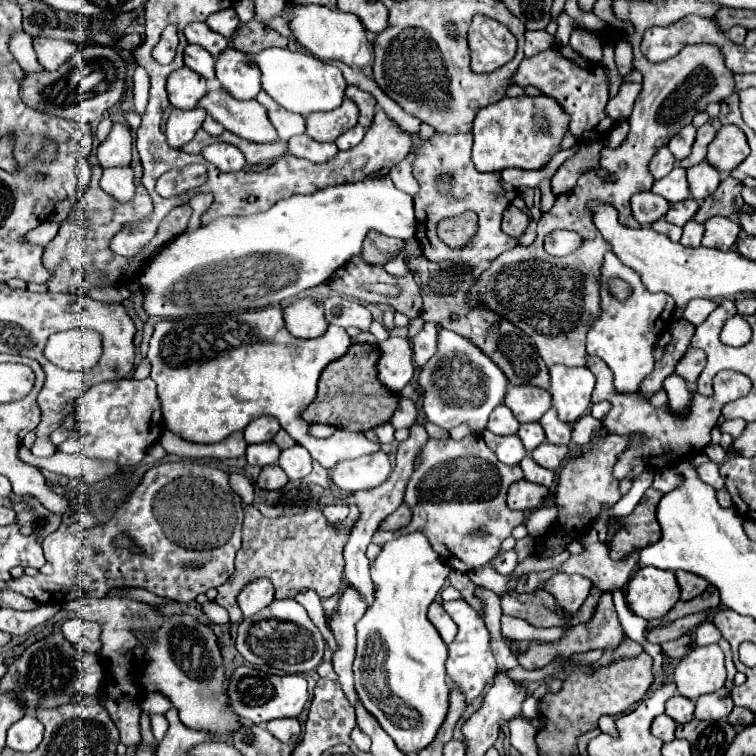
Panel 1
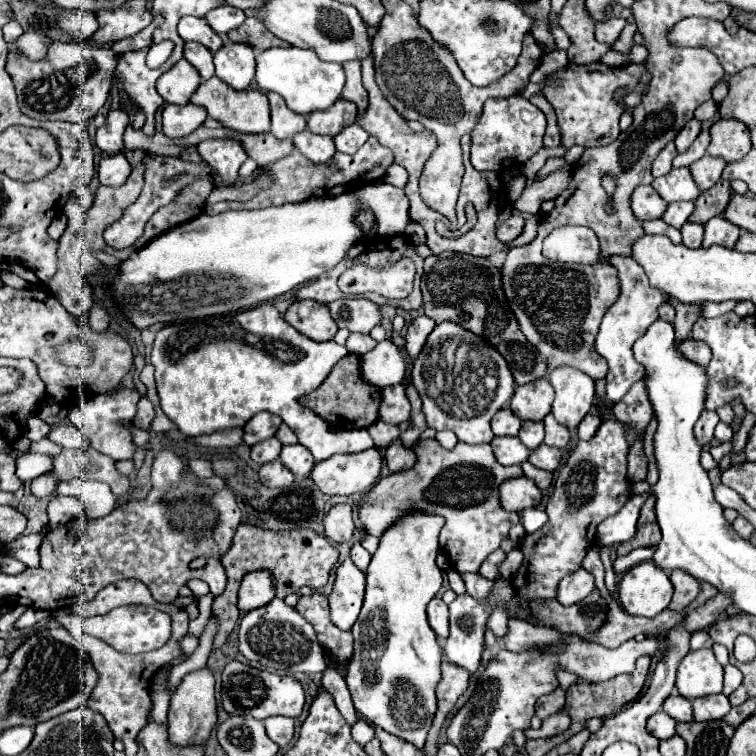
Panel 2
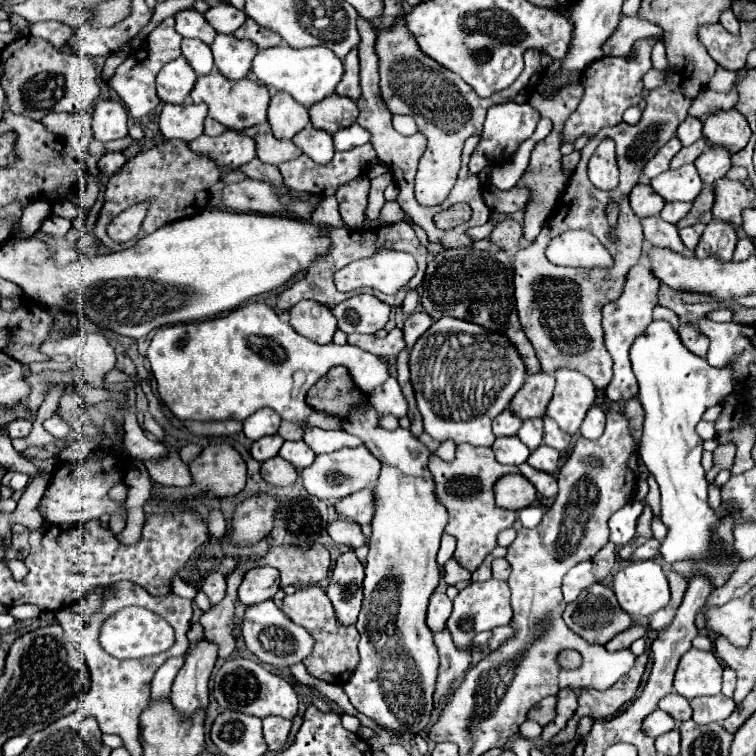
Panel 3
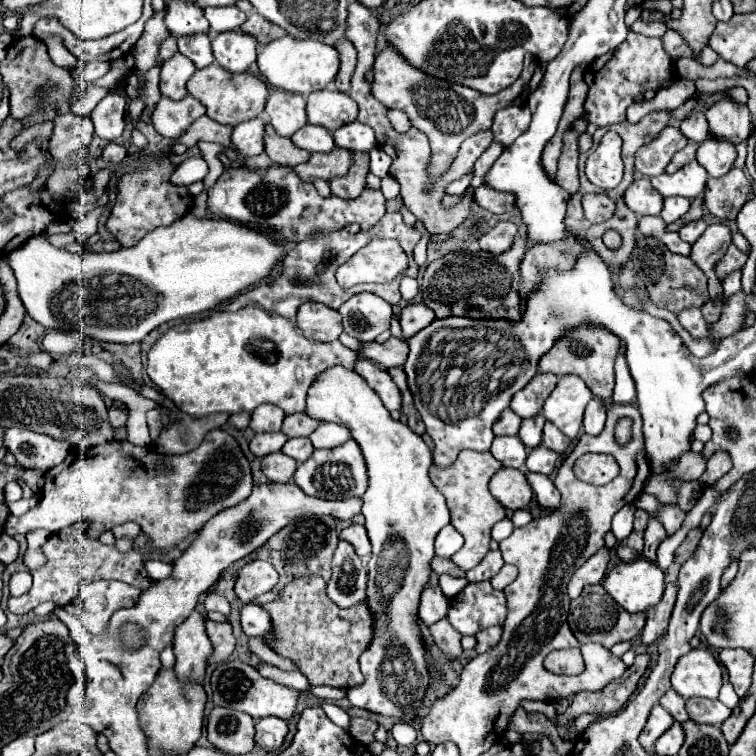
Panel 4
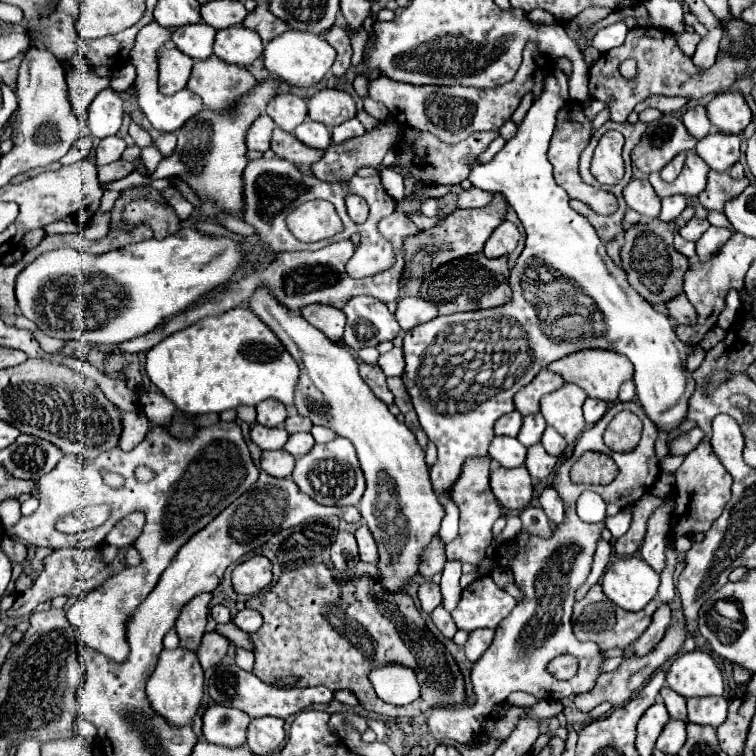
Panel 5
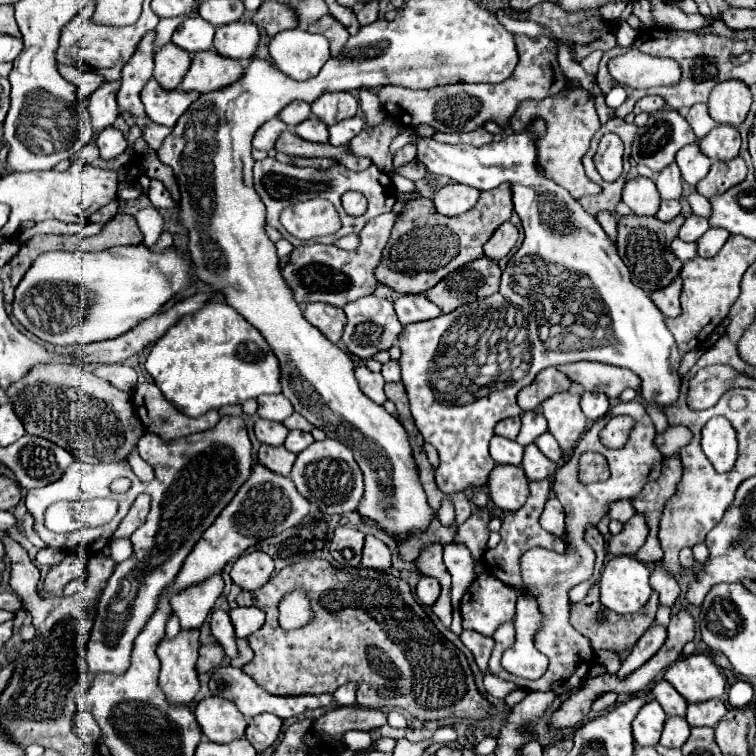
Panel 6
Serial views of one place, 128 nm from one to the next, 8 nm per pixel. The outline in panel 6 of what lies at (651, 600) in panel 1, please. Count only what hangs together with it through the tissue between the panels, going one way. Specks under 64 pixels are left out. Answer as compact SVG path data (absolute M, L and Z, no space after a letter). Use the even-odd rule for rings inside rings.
M614 556L600 578L600 602L618 614L638 612L650 598L650 568L634 556Z

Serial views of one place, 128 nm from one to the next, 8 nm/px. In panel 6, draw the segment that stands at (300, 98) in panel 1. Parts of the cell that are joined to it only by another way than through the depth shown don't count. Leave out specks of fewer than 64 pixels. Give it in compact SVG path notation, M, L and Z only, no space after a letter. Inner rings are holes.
M302 28L278 32L270 40L270 56L278 70L294 80L308 80L320 72L330 56L328 40Z

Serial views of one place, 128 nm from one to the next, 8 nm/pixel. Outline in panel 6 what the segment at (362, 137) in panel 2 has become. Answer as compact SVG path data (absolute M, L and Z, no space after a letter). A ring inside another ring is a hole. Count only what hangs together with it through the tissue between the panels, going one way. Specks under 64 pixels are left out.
M360 116L346 118L334 126L330 126L330 144L332 146L346 146L360 130L364 128L364 120Z

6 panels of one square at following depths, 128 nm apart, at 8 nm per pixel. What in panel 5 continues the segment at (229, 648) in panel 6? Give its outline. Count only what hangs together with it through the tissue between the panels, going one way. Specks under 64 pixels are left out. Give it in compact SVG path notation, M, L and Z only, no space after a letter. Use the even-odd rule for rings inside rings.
M222 604L212 606L212 608L210 608L210 614L212 614L212 618L214 618L216 624L228 624L228 622L232 622L230 610L228 610L226 606L222 606ZM236 648L236 666L244 668L244 670L252 670L252 664L254 664L254 654L246 648Z

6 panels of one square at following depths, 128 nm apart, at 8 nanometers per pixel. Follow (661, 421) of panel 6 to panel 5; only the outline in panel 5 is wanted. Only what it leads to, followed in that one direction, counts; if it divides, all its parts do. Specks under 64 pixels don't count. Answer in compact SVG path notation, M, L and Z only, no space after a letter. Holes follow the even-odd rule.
M661 431L655 442L655 454L656 458L661 461L663 458L669 455L669 450L667 447L668 433Z

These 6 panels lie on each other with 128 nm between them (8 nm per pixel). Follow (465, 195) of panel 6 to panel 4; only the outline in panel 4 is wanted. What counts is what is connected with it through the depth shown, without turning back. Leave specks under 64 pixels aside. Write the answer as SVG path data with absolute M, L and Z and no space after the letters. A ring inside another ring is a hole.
M480 186L474 190L474 200L478 206L494 212L494 214L504 214L504 212L512 212L514 210L514 196L512 194L504 194L504 192L496 192L488 186Z

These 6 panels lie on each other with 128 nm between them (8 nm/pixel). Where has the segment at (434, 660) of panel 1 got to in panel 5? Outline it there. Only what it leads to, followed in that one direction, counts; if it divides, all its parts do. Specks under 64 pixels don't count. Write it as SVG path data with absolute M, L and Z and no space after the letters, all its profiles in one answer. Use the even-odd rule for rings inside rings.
M260 286L254 290L254 294L248 298L248 308L276 334L276 338L284 344L284 348L300 368L298 384L294 390L296 412L300 416L310 418L312 424L330 428L332 432L336 432L336 436L348 438L354 444L366 478L366 492L360 500L360 514L366 526L372 530L372 536L380 548L380 560L378 560L378 570L382 576L380 582L386 588L404 588L410 582L412 574L418 570L420 554L430 544L432 536L438 532L440 520L444 516L444 510L438 504L436 494L432 492L430 472L424 462L424 452L420 450L414 434L408 430L404 422L400 422L396 416L390 414L388 406L382 400L378 400L372 394L368 384L358 374L358 362L352 356L352 352L346 346L340 346L328 340L324 332L308 324L300 312L290 312L282 302L276 300L276 296L270 292L268 286ZM396 664L386 668L374 668L370 672L370 682L378 698L394 706L410 704L420 696L420 684L416 680L416 674L408 668L398 668Z

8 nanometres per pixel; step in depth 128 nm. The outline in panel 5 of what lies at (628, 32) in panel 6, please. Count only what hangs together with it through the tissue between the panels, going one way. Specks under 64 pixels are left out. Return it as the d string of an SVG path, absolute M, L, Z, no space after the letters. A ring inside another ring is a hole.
M616 22L608 28L602 28L596 32L592 44L600 50L600 52L608 52L608 48L614 48L614 46L622 46L624 40L626 40L626 24L624 22Z

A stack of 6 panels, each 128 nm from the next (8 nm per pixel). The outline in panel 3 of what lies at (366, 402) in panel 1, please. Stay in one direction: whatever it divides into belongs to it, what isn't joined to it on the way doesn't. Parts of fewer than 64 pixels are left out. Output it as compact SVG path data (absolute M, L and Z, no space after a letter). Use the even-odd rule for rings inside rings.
M330 368L306 394L306 402L320 412L344 418L348 410L362 402L362 394L356 390L346 368Z

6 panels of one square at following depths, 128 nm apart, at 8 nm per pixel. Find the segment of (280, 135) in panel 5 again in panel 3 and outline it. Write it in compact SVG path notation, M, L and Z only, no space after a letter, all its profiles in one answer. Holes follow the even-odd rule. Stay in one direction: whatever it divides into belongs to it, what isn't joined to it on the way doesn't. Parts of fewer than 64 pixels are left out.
M264 122L260 126L252 126L250 130L246 130L250 136L256 138L256 152L258 152L258 158L266 164L282 164L282 162L288 162L292 158L298 158L302 152L294 146L294 142L286 142L286 140L278 140L274 138L272 130L270 130L270 124Z

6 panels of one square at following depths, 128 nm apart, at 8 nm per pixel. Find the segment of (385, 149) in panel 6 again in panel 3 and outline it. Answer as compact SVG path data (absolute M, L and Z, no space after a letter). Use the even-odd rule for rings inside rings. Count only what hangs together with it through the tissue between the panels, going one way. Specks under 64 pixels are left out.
M364 174L336 190L336 200L340 204L342 220L352 230L364 228L364 210L366 210L366 202L368 202L368 188L370 188L370 180Z

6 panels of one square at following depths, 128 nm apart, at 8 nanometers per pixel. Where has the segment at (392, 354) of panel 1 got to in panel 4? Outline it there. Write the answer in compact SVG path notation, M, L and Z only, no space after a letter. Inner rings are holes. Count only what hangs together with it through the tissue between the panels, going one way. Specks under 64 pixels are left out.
M246 306L238 312L216 312L198 322L186 322L170 328L148 352L146 372L150 380L162 390L162 394L172 400L182 412L190 416L206 416L214 412L252 412L256 406L270 402L280 406L286 414L304 412L306 390L318 372L332 364L344 364L354 368L356 352L334 342L314 342L304 338L286 318L270 316L258 306ZM322 422L314 432L312 432L312 444L314 448L336 448L342 442L350 438L350 432L338 424Z

